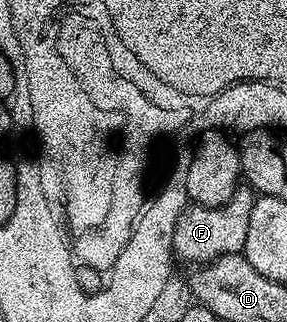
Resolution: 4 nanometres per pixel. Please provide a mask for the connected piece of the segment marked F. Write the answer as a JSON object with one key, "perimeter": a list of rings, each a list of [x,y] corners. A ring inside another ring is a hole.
{"perimeter":[[[241,187],[229,199],[227,205],[220,209],[210,209],[200,205],[188,204],[177,219],[177,227],[173,227],[173,247],[171,252],[176,262],[184,261],[190,267],[210,265],[218,257],[230,253],[242,253],[245,247],[245,234],[249,232],[249,214],[253,211],[256,192],[250,187]]]}

